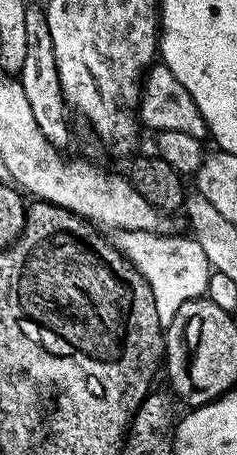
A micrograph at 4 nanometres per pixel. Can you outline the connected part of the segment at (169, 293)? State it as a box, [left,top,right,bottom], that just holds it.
[111,230,211,328]

